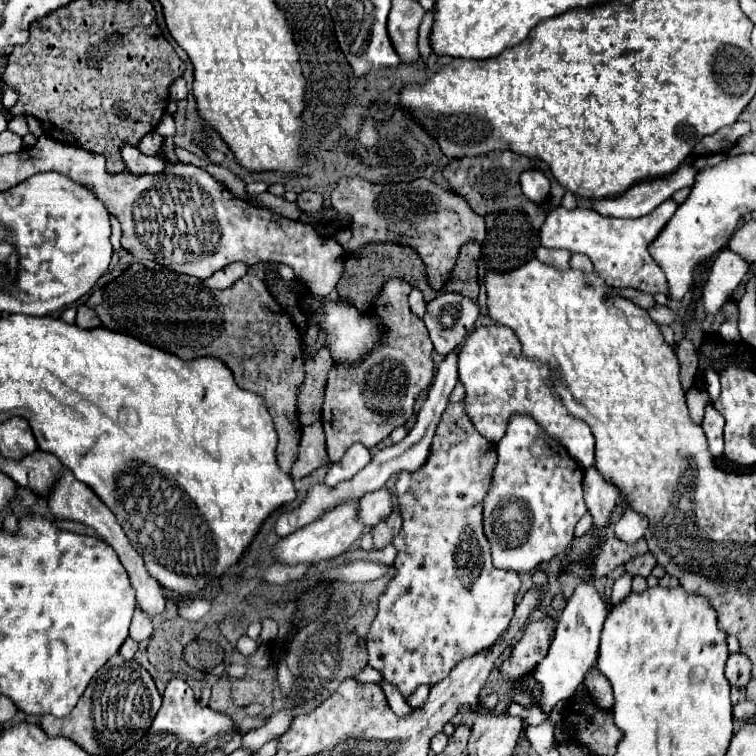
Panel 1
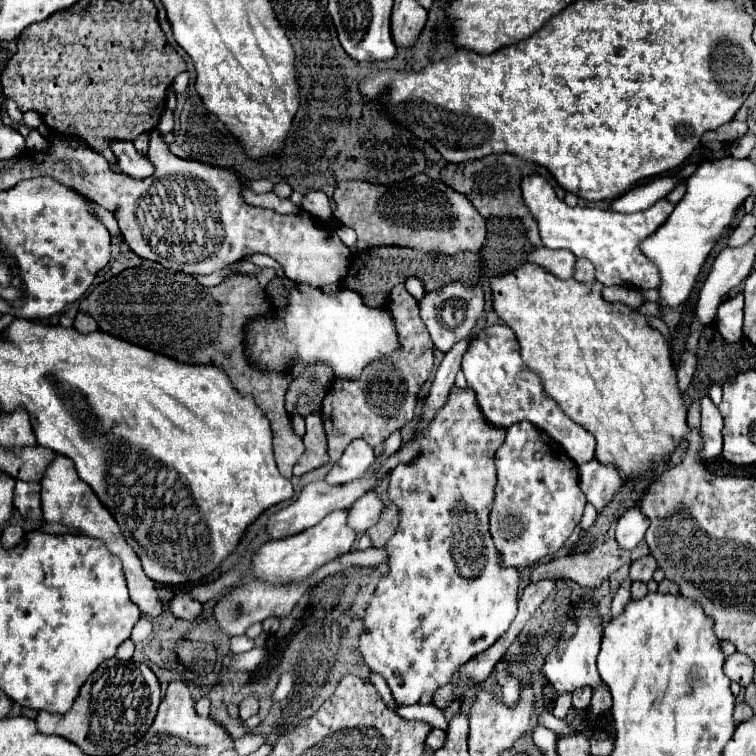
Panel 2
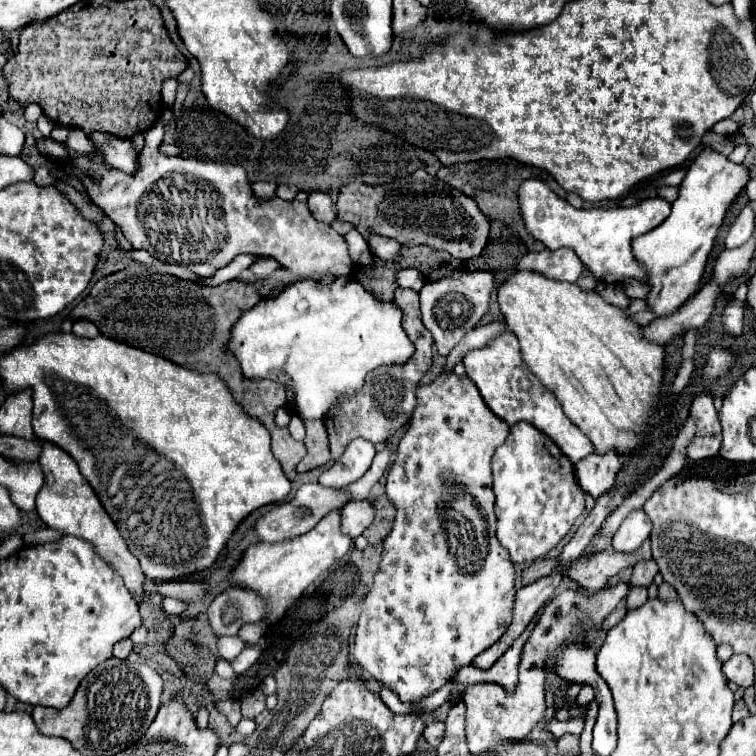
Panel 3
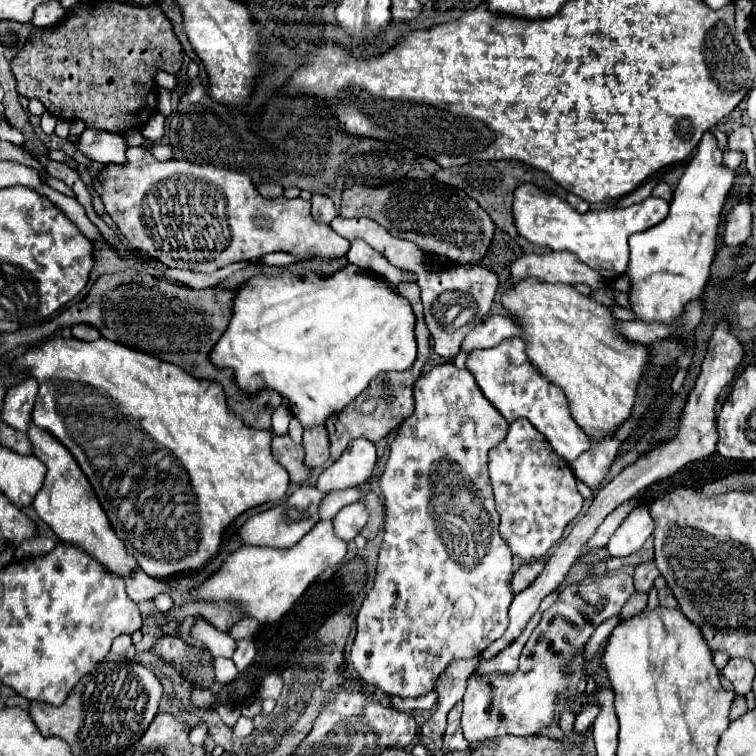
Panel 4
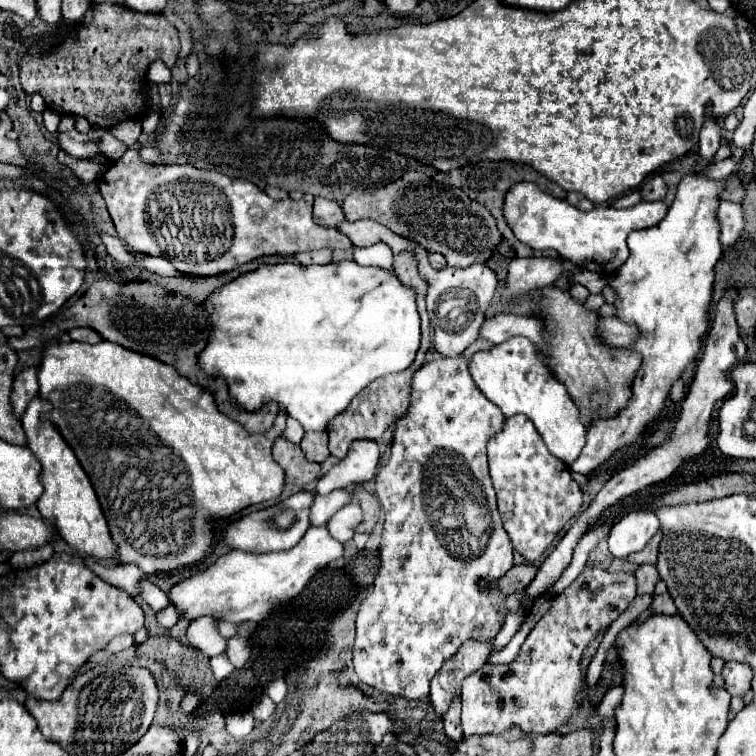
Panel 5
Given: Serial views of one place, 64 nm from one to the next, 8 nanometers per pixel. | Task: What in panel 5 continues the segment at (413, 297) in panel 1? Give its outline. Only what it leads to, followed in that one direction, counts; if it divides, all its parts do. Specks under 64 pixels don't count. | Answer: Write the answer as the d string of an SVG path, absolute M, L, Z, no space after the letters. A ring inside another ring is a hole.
M380 242L366 248L356 248L354 262L358 262L360 266L378 266L378 268L392 270L392 248Z

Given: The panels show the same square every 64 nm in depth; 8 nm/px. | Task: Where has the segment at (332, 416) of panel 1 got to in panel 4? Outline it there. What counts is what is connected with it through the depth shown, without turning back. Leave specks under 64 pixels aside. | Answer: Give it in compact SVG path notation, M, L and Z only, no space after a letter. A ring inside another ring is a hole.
M400 282L398 292L404 294L416 314L416 340L418 340L418 356L416 362L412 364L412 368L404 370L404 372L392 372L392 374L380 374L376 376L368 388L352 402L348 404L340 414L334 416L334 422L326 422L326 430L330 434L330 454L334 460L338 460L342 456L342 452L346 450L346 446L356 440L356 438L366 438L370 442L378 442L382 440L388 432L396 430L404 418L408 418L414 410L414 400L412 400L412 386L416 382L416 378L422 372L424 362L430 358L430 332L424 320L424 312L422 312L422 304L420 304L420 286L416 282Z

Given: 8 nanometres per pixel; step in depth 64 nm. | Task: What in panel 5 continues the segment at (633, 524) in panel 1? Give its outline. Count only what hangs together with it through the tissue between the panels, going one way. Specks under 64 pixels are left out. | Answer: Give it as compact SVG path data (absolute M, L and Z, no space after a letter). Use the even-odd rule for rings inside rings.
M634 510L612 526L608 536L610 552L616 558L626 558L632 552L640 552L658 532L658 528L660 520L656 518L654 512Z

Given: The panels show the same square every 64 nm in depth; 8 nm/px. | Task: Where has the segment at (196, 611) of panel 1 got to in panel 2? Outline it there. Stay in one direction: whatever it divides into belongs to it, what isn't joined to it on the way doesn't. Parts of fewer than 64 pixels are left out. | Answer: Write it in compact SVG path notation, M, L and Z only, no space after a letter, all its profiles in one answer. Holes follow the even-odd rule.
M176 594L170 602L168 602L168 610L176 616L176 618L184 618L184 620L196 620L200 614L200 602L192 600L188 594Z

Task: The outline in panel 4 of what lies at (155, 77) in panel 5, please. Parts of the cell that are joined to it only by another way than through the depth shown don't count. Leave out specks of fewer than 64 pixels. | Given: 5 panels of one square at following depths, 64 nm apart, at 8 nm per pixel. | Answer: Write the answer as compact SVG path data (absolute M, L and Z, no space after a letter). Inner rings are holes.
M158 70L154 76L156 85L158 87L166 88L172 92L176 86L176 77L163 70Z

